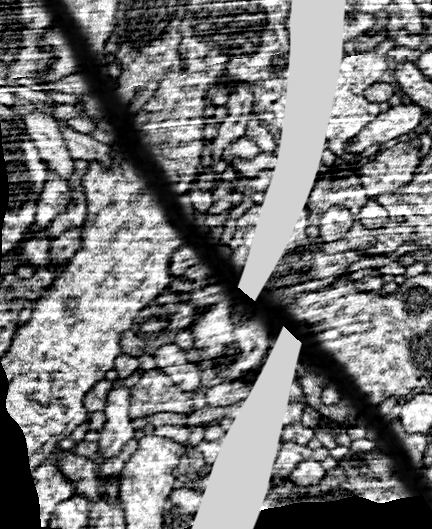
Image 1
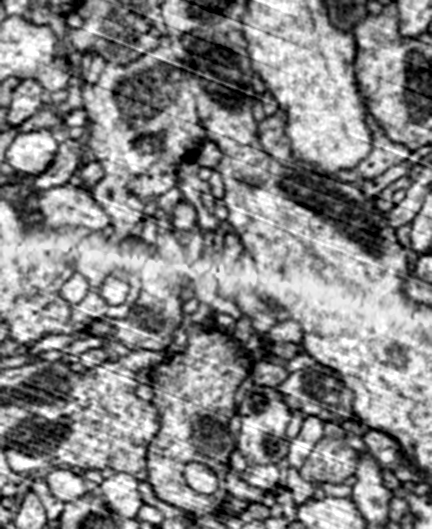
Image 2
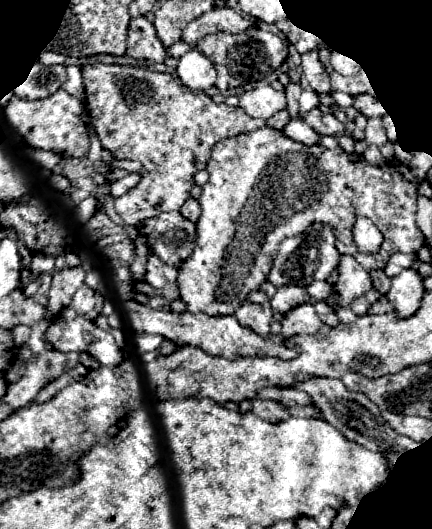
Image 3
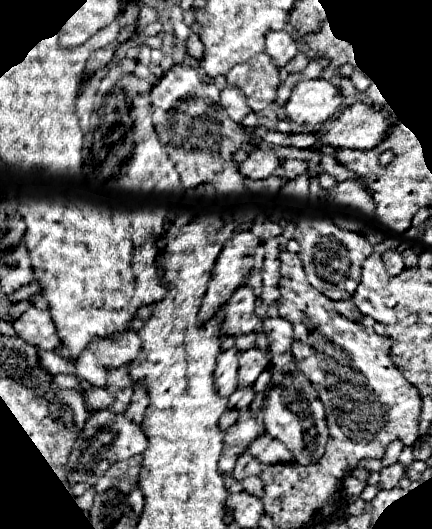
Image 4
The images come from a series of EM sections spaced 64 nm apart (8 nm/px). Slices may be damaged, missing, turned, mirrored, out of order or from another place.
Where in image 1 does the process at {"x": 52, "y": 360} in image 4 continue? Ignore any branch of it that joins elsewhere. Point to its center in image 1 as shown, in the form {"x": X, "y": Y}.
{"x": 57, "y": 196}

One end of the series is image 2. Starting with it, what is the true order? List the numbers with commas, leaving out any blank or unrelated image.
2, 1, 4, 3

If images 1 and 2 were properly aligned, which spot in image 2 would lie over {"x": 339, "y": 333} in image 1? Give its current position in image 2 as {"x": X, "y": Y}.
{"x": 120, "y": 395}

